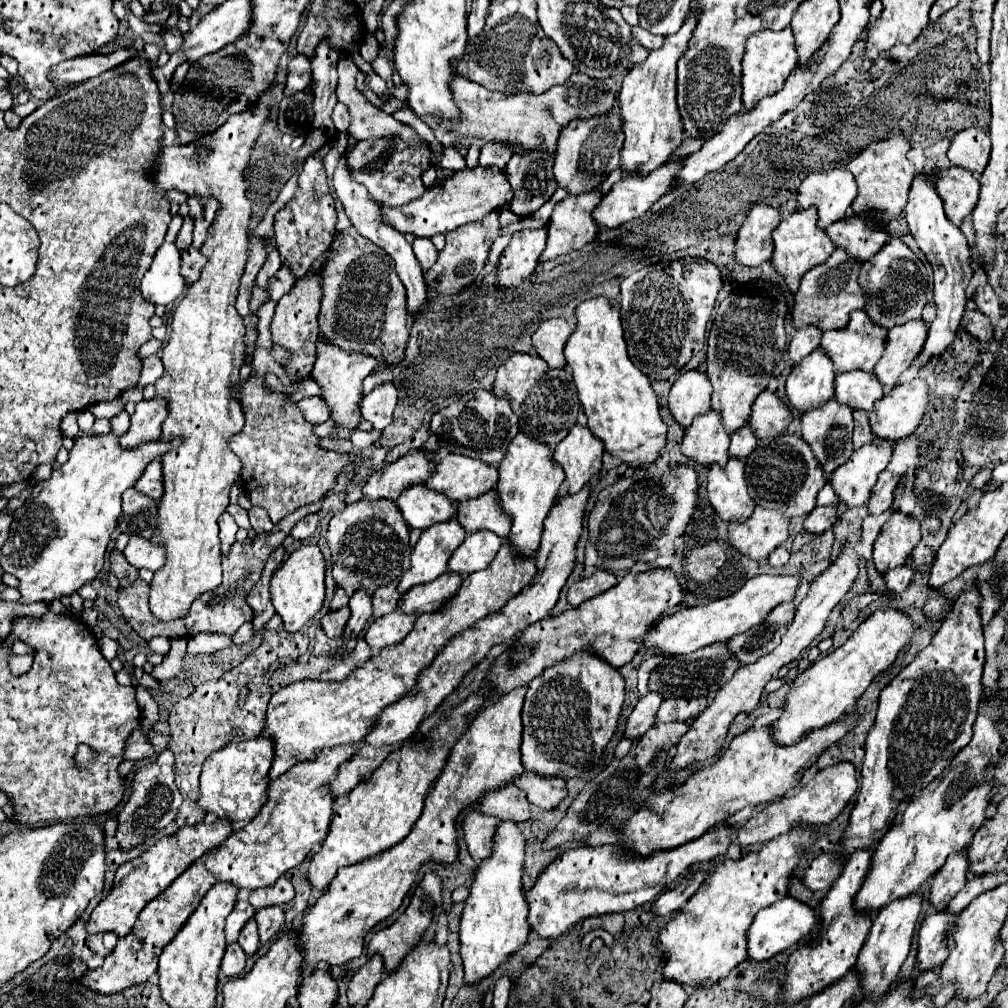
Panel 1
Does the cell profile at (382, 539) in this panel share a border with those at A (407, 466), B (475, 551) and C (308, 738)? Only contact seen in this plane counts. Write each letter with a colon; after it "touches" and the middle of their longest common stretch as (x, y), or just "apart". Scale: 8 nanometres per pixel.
A: touches (379, 498)
B: apart
C: apart

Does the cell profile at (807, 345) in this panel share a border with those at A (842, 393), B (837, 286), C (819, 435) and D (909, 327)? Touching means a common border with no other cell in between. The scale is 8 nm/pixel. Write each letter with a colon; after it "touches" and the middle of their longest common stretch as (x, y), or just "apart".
A: apart
B: touches (813, 326)
C: apart
D: apart

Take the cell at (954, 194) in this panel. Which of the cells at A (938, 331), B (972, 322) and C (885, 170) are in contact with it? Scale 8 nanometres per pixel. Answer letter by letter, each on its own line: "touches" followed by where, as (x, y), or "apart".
A: touches (942, 202)
B: apart
C: apart

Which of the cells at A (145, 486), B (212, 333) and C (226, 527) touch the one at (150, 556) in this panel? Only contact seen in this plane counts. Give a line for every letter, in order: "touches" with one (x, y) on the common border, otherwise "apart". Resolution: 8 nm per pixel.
A: apart
B: touches (165, 553)
C: apart

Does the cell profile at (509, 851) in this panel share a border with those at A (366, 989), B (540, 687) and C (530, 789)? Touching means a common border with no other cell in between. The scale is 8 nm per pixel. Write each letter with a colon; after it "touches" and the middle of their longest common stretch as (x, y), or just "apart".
A: apart
B: apart
C: apart

